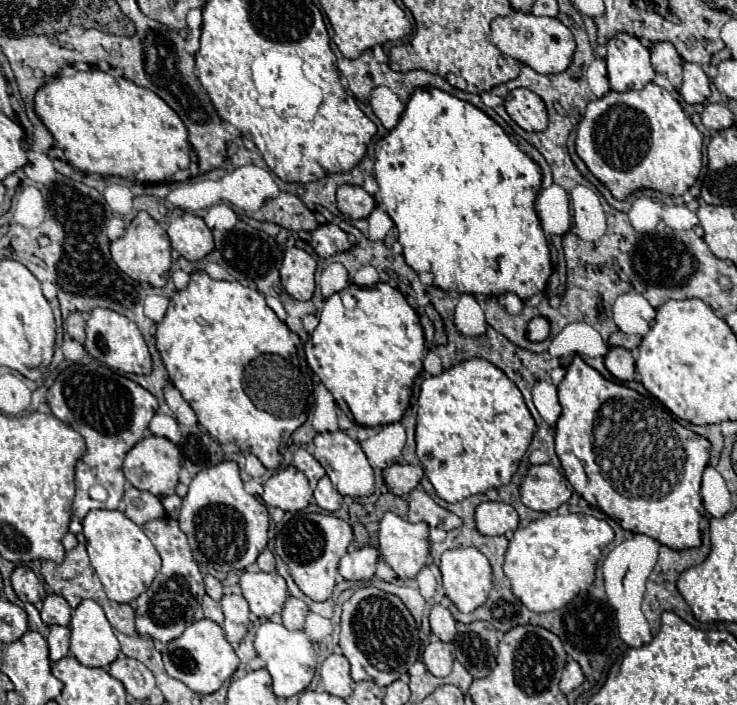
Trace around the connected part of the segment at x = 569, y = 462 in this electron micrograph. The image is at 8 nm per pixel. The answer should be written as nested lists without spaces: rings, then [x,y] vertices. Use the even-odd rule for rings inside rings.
[[[574,356],[564,380],[558,384],[562,414],[556,422],[556,454],[570,480],[570,474],[586,474],[588,486],[598,500],[598,506],[624,530],[646,534],[668,548],[700,546],[700,518],[704,514],[700,498],[702,472],[708,466],[710,444],[706,438],[686,430],[672,412],[654,398],[646,398],[632,388],[606,380],[600,372],[588,366],[580,356]]]

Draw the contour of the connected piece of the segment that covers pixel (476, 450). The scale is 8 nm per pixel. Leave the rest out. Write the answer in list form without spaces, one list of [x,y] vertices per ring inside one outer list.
[[[482,358],[426,378],[420,384],[418,406],[416,456],[436,494],[446,502],[460,502],[508,484],[536,430],[518,386]]]

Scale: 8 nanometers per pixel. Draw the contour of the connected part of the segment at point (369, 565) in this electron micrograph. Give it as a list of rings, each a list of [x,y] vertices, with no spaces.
[[[364,546],[344,554],[338,570],[346,580],[352,580],[352,582],[370,580],[376,572],[376,562],[378,562],[378,550],[372,546]]]

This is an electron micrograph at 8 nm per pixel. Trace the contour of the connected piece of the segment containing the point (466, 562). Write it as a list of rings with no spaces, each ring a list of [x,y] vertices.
[[[468,546],[468,548],[446,550],[440,560],[440,570],[444,578],[446,596],[458,606],[460,612],[474,612],[478,606],[484,604],[492,588],[492,568],[490,568],[488,558],[478,548]]]

